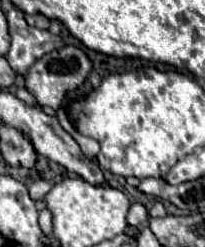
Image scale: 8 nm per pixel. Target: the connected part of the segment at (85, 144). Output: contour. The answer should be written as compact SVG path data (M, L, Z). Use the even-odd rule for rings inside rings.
M42 107L42 109L48 111L48 115L56 115L56 117L60 119L60 125L72 135L72 138L80 146L82 153L90 160L95 160L100 151L100 144L96 140L80 135L80 133L72 127L72 123L68 123L68 115L64 115L62 109L58 109L58 111L54 111L54 109L50 109L50 107Z

